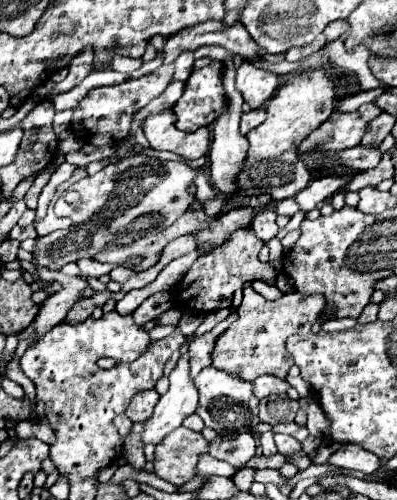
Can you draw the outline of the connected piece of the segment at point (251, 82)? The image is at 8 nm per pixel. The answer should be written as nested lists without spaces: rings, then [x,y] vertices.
[[[243,62],[237,68],[237,90],[251,108],[261,108],[279,88],[279,76],[269,70],[261,70],[251,62]]]

